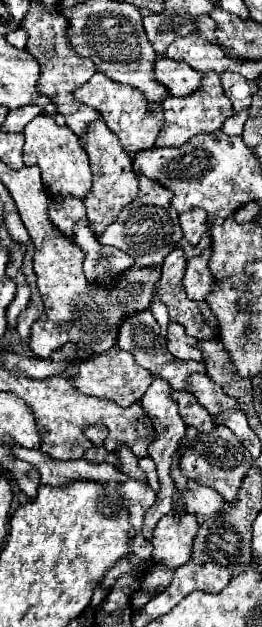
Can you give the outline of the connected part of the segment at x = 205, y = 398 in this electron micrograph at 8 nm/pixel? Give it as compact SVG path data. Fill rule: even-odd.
M194 373L190 377L190 393L196 395L196 399L200 401L200 405L204 405L208 409L208 413L212 417L222 415L224 411L234 411L240 409L238 401L230 395L226 395L218 383L214 383L208 375L198 375Z

